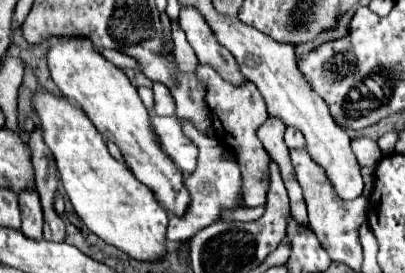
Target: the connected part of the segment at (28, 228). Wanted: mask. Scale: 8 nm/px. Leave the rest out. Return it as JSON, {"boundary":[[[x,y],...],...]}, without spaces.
{"boundary":[[[28,188],[20,194],[20,212],[22,212],[22,232],[28,238],[42,238],[42,206],[38,192]]]}

